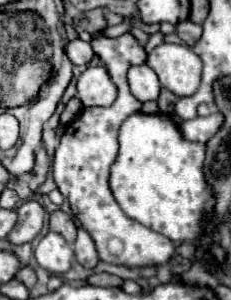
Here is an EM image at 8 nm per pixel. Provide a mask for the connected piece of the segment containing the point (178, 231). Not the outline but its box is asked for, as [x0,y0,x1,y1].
[111,115,215,241]

